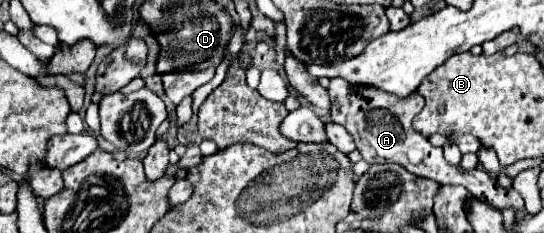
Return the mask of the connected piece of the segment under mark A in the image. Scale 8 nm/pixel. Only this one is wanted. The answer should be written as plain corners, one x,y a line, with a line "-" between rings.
332,79
330,87
330,107
332,107
332,121
344,125
346,131
354,137
358,151
368,163
400,163
406,171
436,181
438,185
464,185
476,199
496,207
506,209
514,207
516,211
524,209
524,201
518,191
502,189
494,179
488,177
486,171
464,171
460,165
448,165
444,161
442,149
430,145
430,141
412,127
412,119
422,111
424,99
420,93
412,93
406,99
398,99
396,95
388,95
376,87
362,87
352,89
346,95
346,83
342,79

